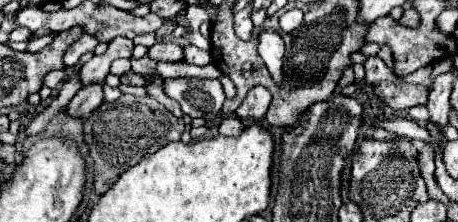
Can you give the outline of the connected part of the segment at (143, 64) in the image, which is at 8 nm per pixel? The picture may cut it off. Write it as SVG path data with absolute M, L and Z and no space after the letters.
M142 56L142 58L132 58L132 70L138 74L150 74L156 70L156 62L150 60L150 56Z

